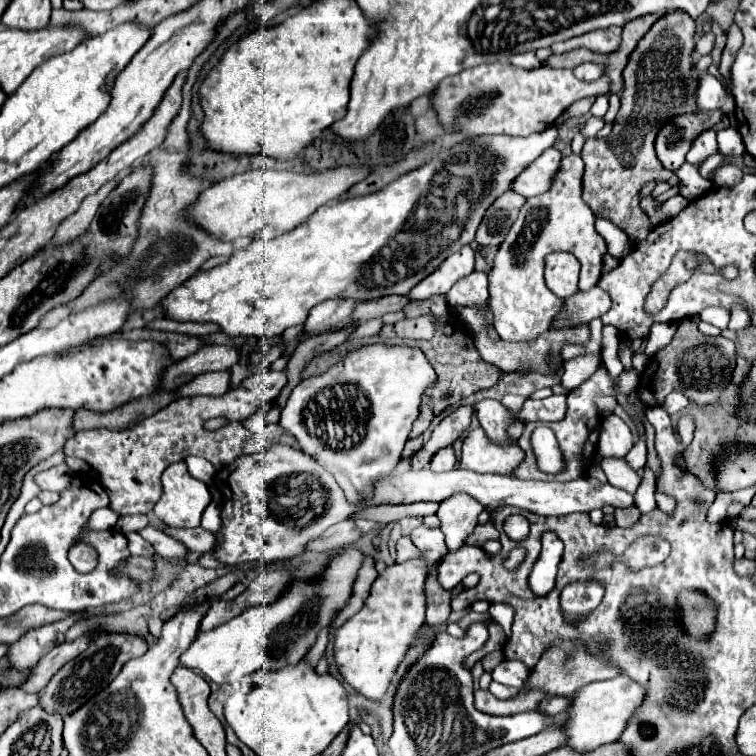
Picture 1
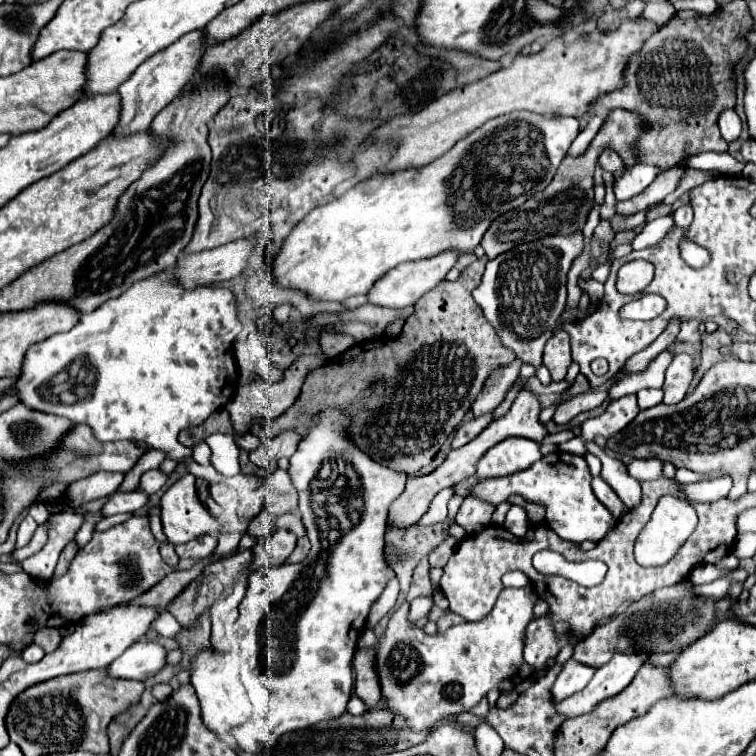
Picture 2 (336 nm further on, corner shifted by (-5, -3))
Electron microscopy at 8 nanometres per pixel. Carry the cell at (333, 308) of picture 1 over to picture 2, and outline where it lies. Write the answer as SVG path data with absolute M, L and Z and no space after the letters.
M455 247L451 249L445 249L443 253L427 259L427 261L413 261L413 263L403 263L403 265L397 265L395 269L391 269L385 277L381 277L373 287L371 291L367 293L369 301L375 303L375 305L381 305L381 307L391 307L391 309L405 309L409 305L415 305L419 301L419 297L423 297L427 291L431 291L439 281L445 279L445 275L453 269L453 265L457 263L457 259L461 257L463 253Z

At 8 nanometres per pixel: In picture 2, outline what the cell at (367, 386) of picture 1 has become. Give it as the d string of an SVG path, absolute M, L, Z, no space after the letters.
M327 409L323 411L323 417L315 423L315 427L309 431L309 435L299 443L295 455L289 459L291 467L289 467L289 475L291 481L299 493L299 515L301 521L307 529L307 537L311 539L311 551L309 557L303 563L283 563L283 565L267 565L261 567L257 571L253 571L249 575L249 585L245 591L245 597L239 605L239 619L235 621L235 633L237 633L237 641L239 641L239 649L243 653L243 657L253 663L253 669L257 671L257 675L261 677L263 685L269 689L269 703L261 709L261 713L255 713L245 725L233 729L233 737L237 739L239 747L249 751L249 753L261 753L265 745L275 745L275 741L283 735L283 733L291 733L297 731L301 727L311 727L319 721L327 721L327 719L335 719L339 715L345 713L345 705L351 697L351 687L353 687L353 679L351 679L351 661L357 649L357 641L359 641L359 633L365 629L367 617L369 617L369 609L371 605L379 599L379 595L383 593L385 585L395 577L393 569L389 569L383 561L383 547L385 547L385 527L387 527L387 513L389 513L389 505L403 493L405 489L405 481L407 475L405 473L397 473L393 469L387 469L383 465L379 465L377 461L373 461L371 457L367 457L365 453L361 453L347 437L345 433L345 415L337 409Z

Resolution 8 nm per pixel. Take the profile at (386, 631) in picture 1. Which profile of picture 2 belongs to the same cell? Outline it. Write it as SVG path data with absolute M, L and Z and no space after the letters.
M469 495L469 497L463 501L463 505L461 505L455 521L457 521L467 533L477 533L477 531L483 531L483 529L491 523L493 511L495 511L495 507L493 507L491 503L479 499L479 497Z

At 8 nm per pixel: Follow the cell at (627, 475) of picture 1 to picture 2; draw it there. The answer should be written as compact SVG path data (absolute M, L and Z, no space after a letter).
M595 479L593 481L593 491L595 491L595 495L597 495L597 499L609 509L609 513L615 517L615 519L619 519L627 509L625 509L625 505L623 505L623 501L617 497L617 493L603 481L603 479Z

